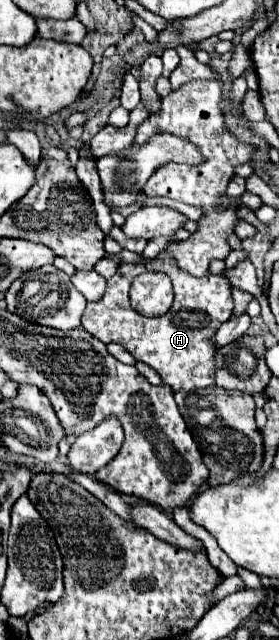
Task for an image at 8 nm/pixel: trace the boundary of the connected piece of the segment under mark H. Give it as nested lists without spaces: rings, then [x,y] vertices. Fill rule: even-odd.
[[[160,251],[160,259],[144,263],[120,263],[116,275],[108,279],[104,297],[96,303],[88,303],[82,315],[82,327],[102,343],[120,343],[136,361],[144,361],[156,369],[162,383],[172,391],[196,391],[214,385],[214,333],[218,331],[218,325],[232,317],[232,311],[232,287],[224,275],[208,273],[206,277],[190,277],[190,273],[182,273],[182,269],[170,261],[166,251]],[[146,271],[162,271],[174,285],[172,309],[156,319],[138,315],[130,307],[128,299],[132,279]]]

